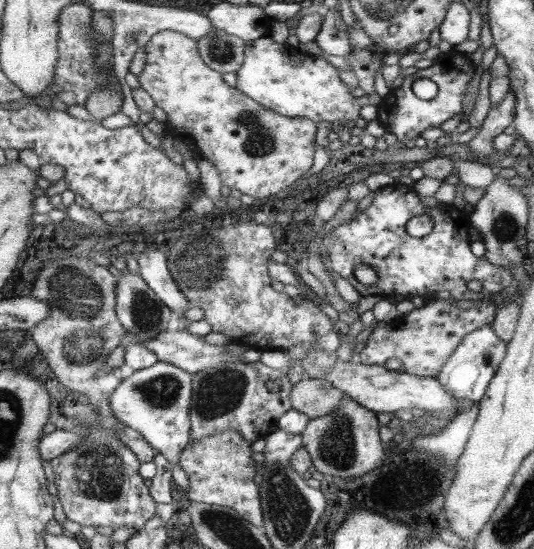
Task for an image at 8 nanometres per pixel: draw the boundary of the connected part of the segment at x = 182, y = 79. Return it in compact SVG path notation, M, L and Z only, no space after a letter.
M164 30L155 33L145 44L147 58L145 69L138 76L141 88L153 98L156 106L162 108L169 121L168 132L175 139L184 140L193 152L217 168L222 185L235 188L243 195L255 199L276 198L281 190L294 184L307 174L313 166L313 138L315 122L309 118L289 118L279 112L273 112L259 102L255 102L241 90L231 87L223 81L223 75L201 58L199 42L189 38L181 31Z

